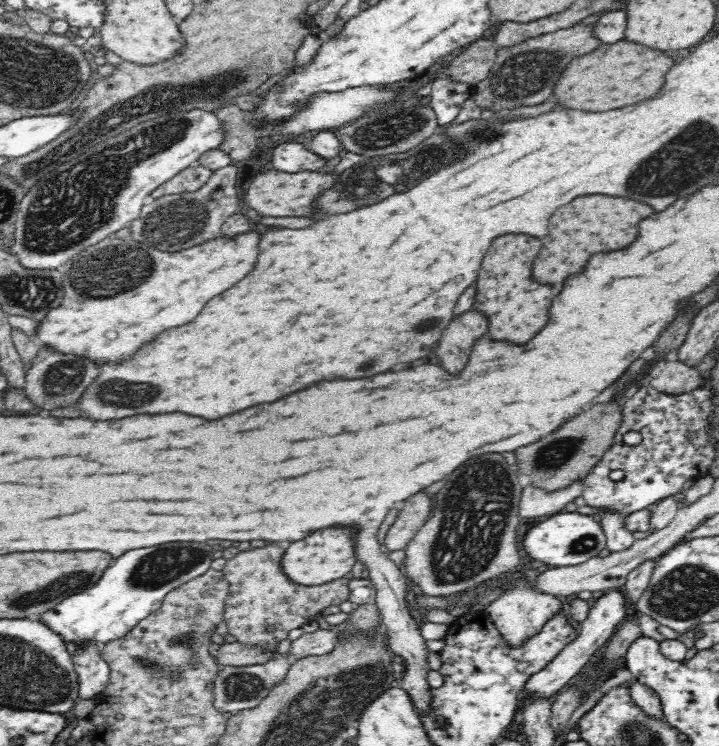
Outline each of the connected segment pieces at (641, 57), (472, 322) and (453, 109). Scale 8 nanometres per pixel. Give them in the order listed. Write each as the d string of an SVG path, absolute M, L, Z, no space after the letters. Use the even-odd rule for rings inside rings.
M622 40L616 44L604 44L598 50L580 56L578 60L574 60L574 64L566 68L564 76L558 82L556 96L560 104L568 108L590 112L630 106L658 94L664 88L666 76L674 68L674 64L676 60L668 52L648 48L636 42Z
M478 310L454 316L436 344L436 358L448 372L460 372L466 366L472 342L488 332L488 318Z
M441 76L430 82L426 91L430 107L437 116L440 125L448 125L458 116L464 100L473 92L473 88L466 82L456 81L452 77Z

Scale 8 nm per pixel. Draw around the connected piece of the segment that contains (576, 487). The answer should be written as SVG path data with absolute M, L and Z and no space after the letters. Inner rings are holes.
M576 482L564 491L546 494L542 489L526 488L521 494L520 516L538 521L553 512L562 511L564 506L582 496L581 482Z

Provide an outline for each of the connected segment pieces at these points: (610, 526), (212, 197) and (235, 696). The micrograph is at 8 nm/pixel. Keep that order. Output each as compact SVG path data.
M588 505L578 508L577 511L583 515L593 516L602 525L607 538L606 547L610 552L624 550L635 541L633 532L626 525L626 515L616 510Z
M230 161L228 166L213 171L198 190L169 194L155 198L152 204L141 208L140 216L130 224L132 238L164 252L178 252L192 248L221 234L221 224L240 212L240 196L236 188L238 166Z
M274 655L276 658L270 663L253 664L252 666L222 666L216 680L214 680L214 706L218 712L226 712L231 715L242 710L256 708L272 688L276 688L282 682L290 668L290 661L285 655Z

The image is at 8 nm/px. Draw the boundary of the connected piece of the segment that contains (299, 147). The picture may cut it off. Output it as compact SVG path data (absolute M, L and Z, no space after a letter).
M292 141L276 146L272 156L273 168L289 173L325 170L334 163L334 160L319 156L304 145Z

